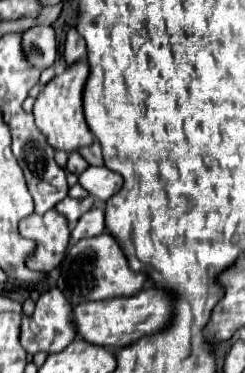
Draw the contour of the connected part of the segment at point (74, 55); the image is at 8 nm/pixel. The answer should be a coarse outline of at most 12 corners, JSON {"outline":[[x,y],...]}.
{"outline":[[71,27],[65,39],[65,61],[87,57],[85,39]]}

